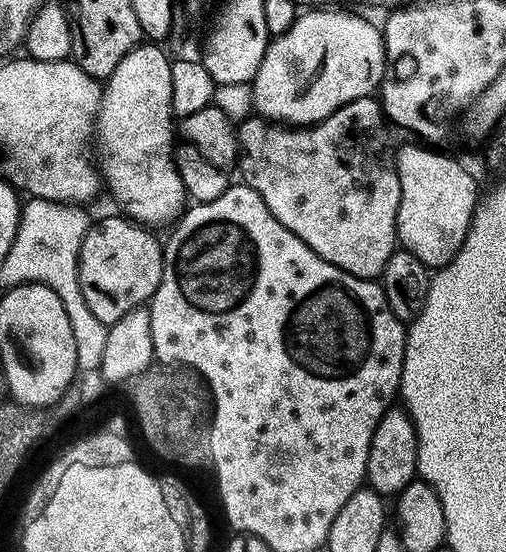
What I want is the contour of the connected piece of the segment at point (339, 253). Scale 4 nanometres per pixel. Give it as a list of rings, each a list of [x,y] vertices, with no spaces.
[[[376,97],[354,100],[353,103],[335,112],[327,121],[315,123],[312,126],[266,126],[270,127],[260,127],[249,139],[246,139],[246,146],[242,151],[242,166],[244,165],[244,175],[248,178],[245,179],[247,186],[255,189],[258,197],[262,197],[262,201],[266,201],[270,213],[274,213],[274,217],[278,217],[278,221],[282,221],[282,225],[286,225],[286,229],[290,229],[290,233],[294,233],[302,241],[306,241],[306,245],[310,245],[310,249],[314,249],[314,253],[318,253],[318,257],[330,261],[330,265],[337,272],[345,271],[359,279],[379,280],[384,273],[386,261],[398,247],[396,218],[400,204],[400,167],[396,163],[398,142],[396,143],[395,133],[397,134],[397,132],[384,113],[383,102]]]

